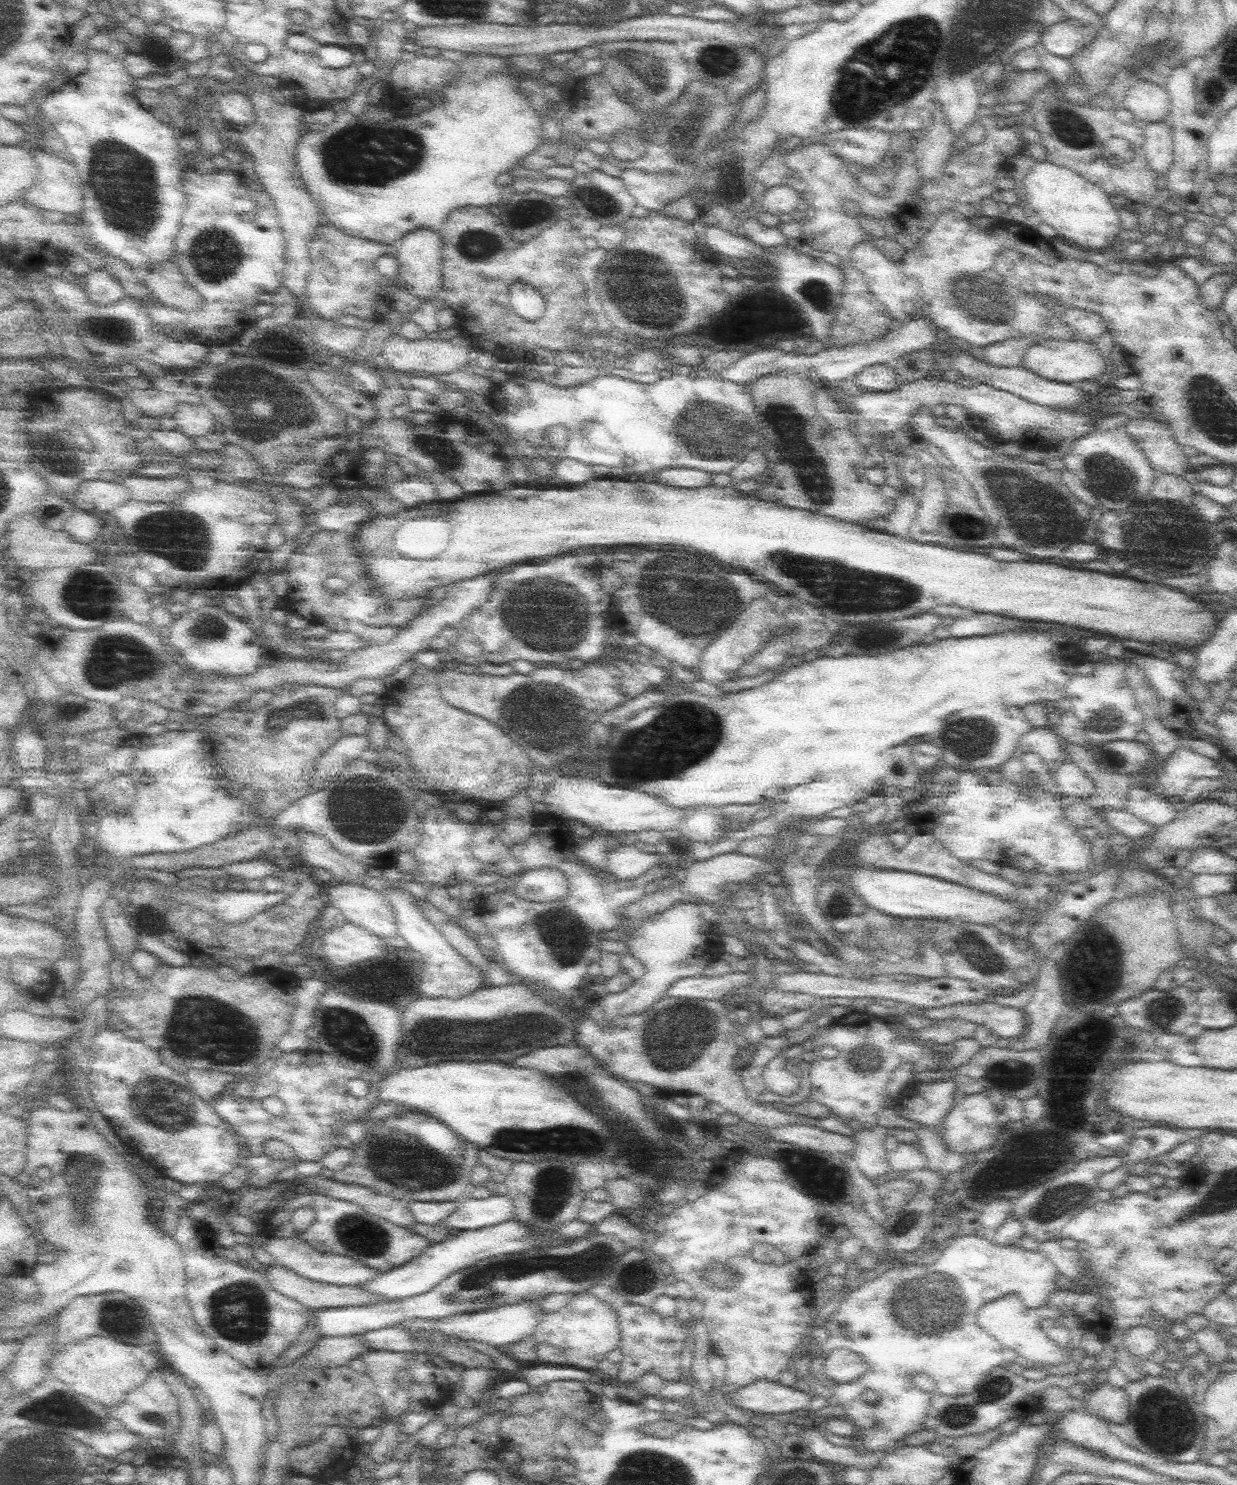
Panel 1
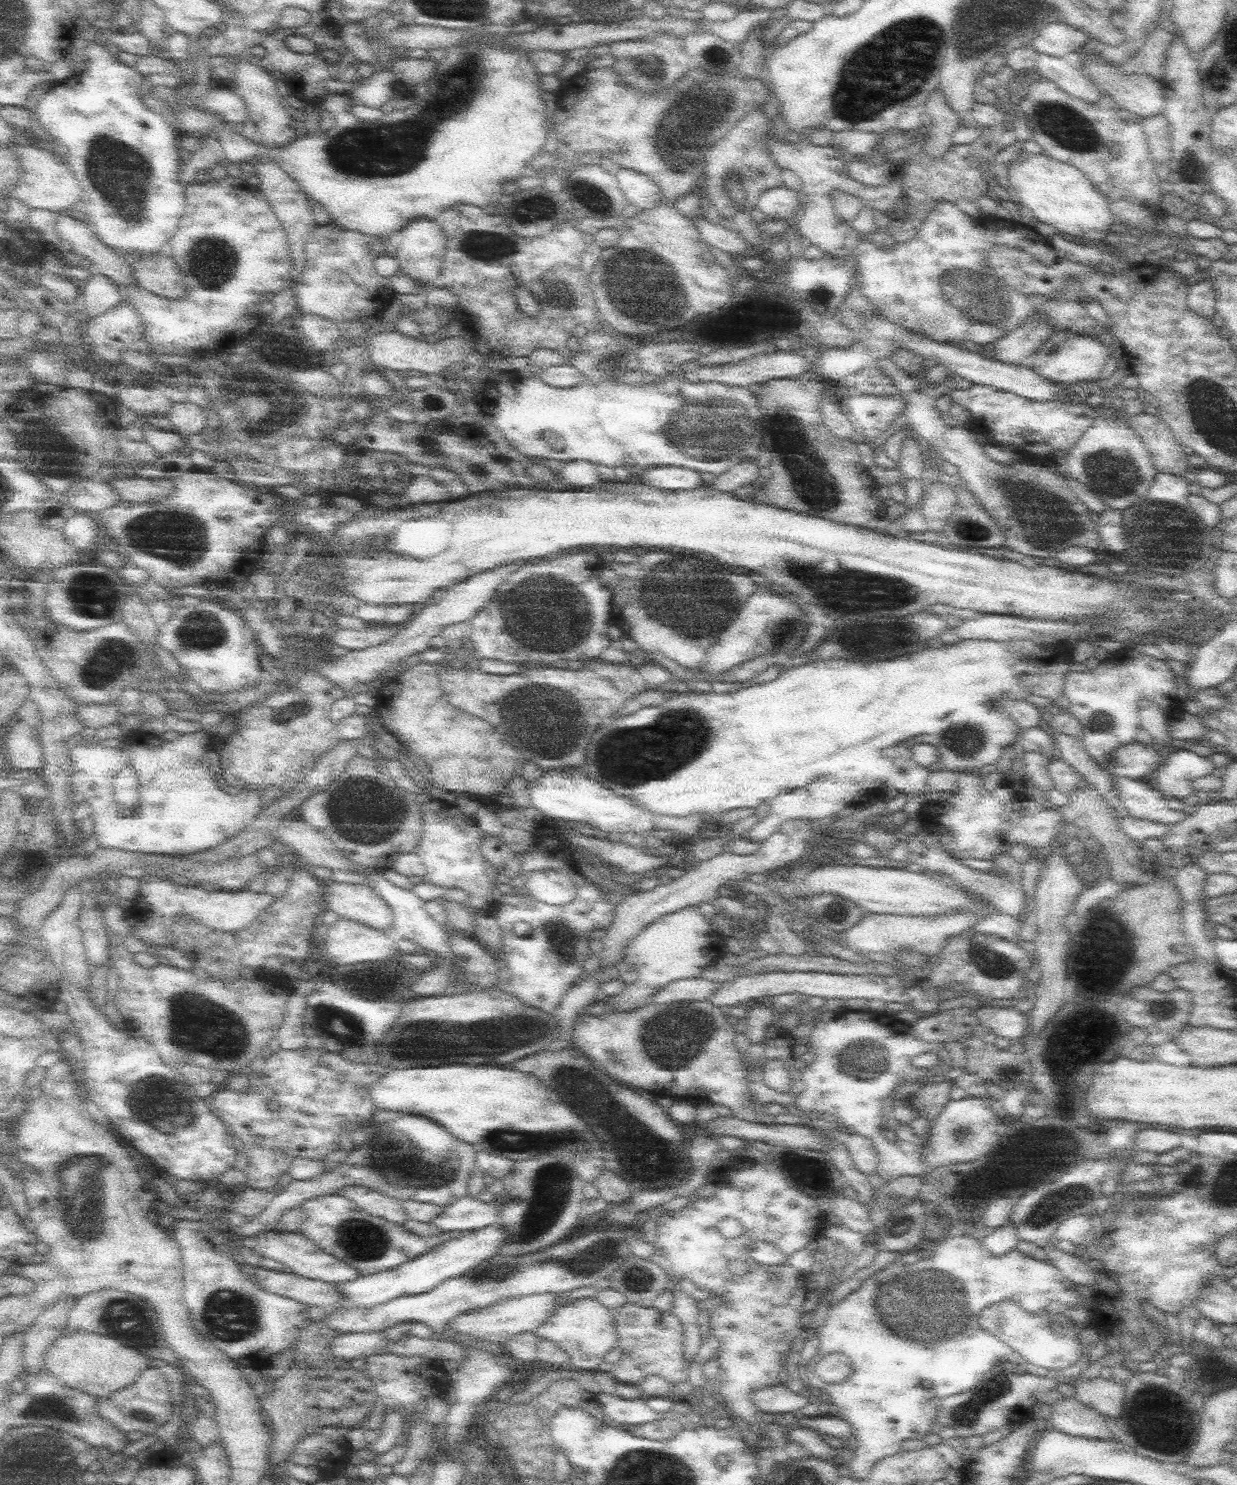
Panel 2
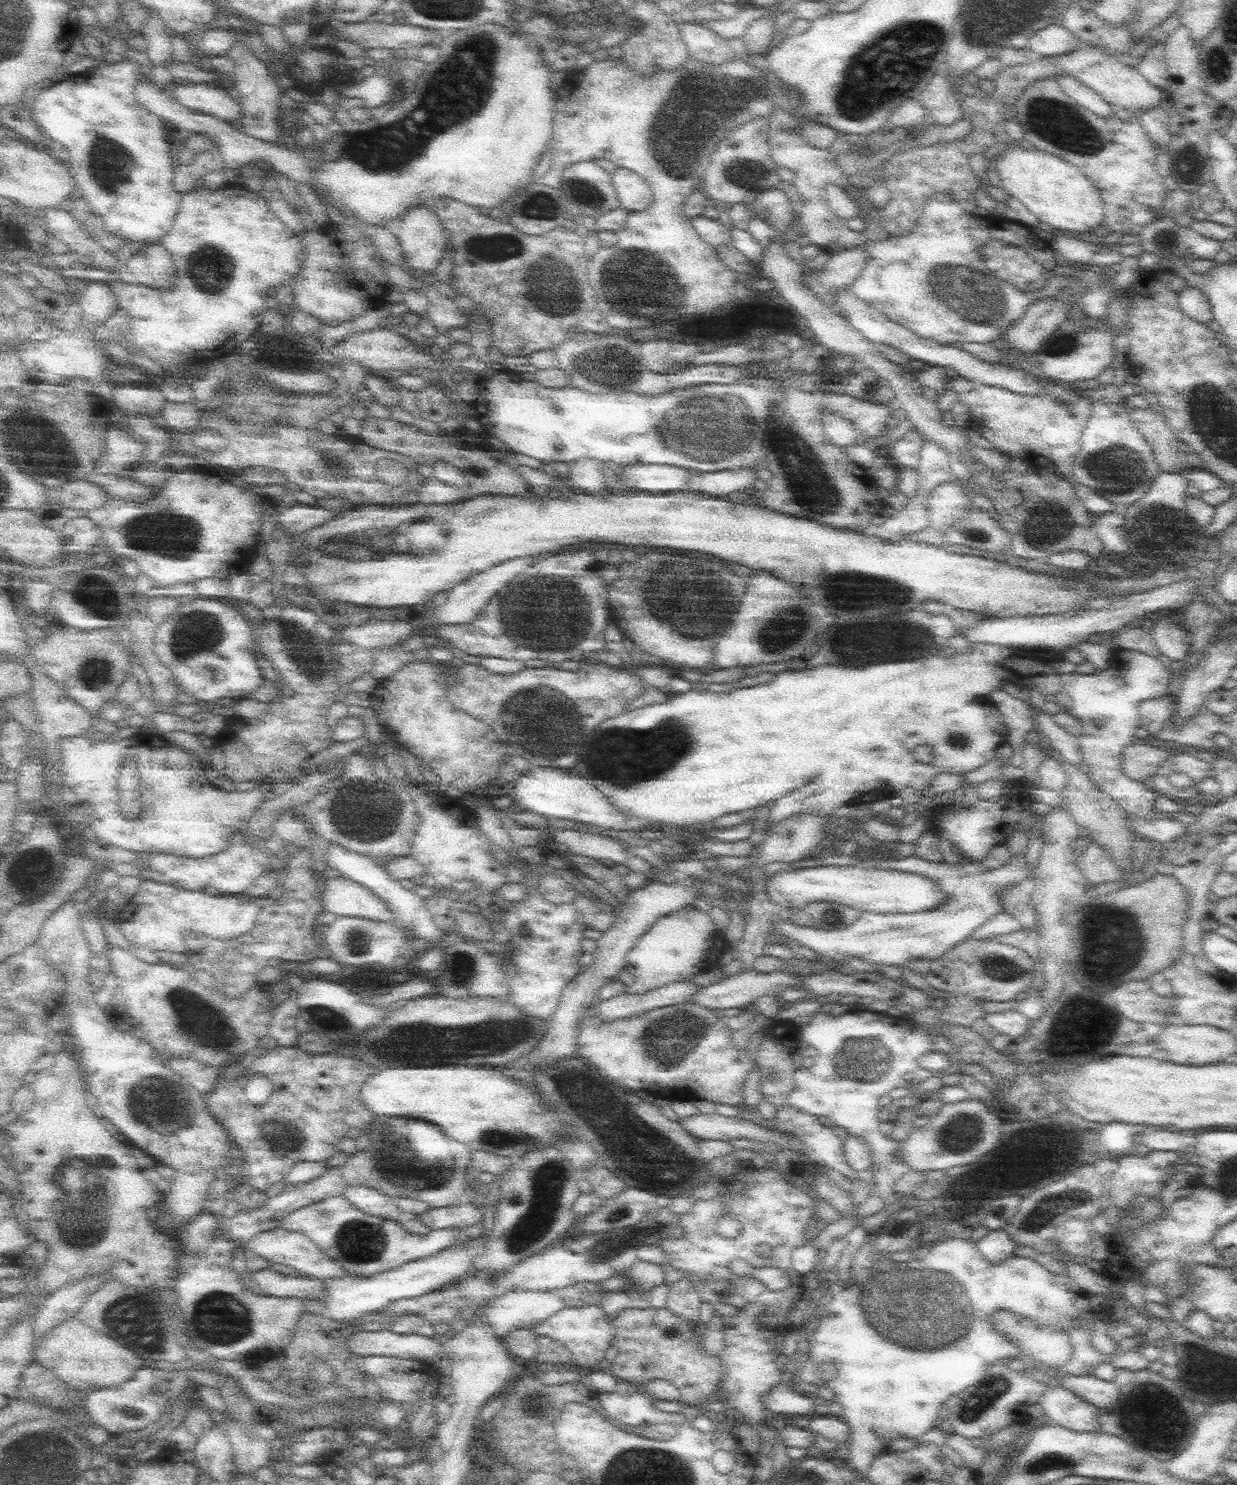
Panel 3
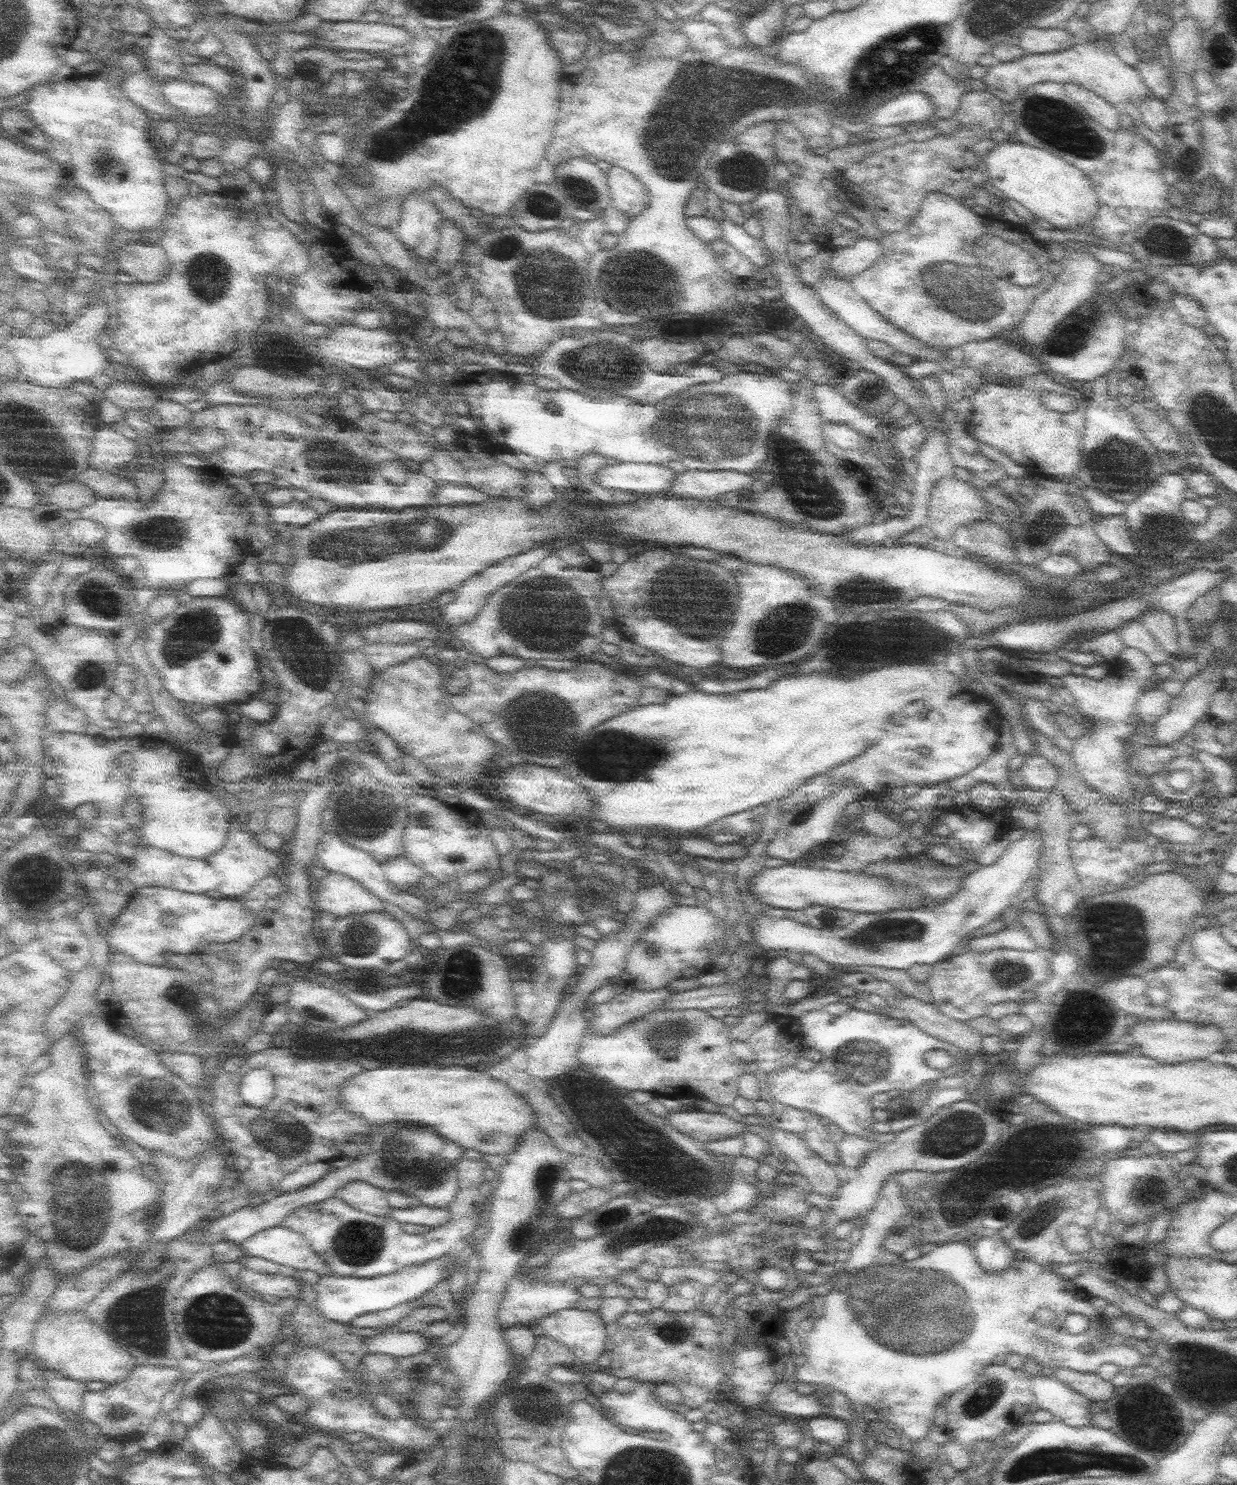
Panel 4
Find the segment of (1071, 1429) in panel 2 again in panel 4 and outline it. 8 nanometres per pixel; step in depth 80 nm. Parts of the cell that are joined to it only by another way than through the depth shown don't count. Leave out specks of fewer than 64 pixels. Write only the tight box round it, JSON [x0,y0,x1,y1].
[1030,1374,1093,1428]

